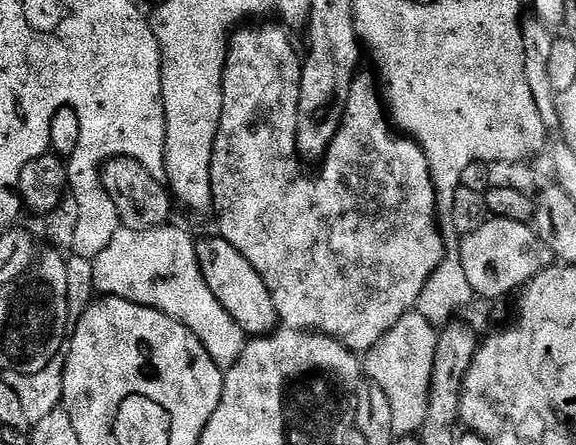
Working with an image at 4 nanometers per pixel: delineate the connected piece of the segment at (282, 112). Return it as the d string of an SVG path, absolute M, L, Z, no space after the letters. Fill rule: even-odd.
M258 21L253 25L239 26L228 43L226 68L222 70L222 116L210 162L210 180L214 194L212 211L213 214L218 214L217 234L224 241L228 241L232 249L240 249L240 253L248 257L252 269L260 273L264 285L268 285L268 293L272 293L272 305L276 305L279 320L285 326L297 331L317 331L319 335L327 335L340 341L349 351L367 353L402 317L417 308L420 293L424 293L424 285L428 285L428 279L432 277L432 273L436 273L440 261L446 256L446 241L442 238L440 230L438 198L434 192L430 162L418 143L392 130L383 96L376 86L375 76L358 73L355 74L354 83L350 86L346 113L342 117L342 127L338 131L338 137L327 149L326 158L321 160L319 167L322 168L319 169L318 175L309 175L302 168L304 163L296 145L298 90L302 76L300 51L290 44L289 33L291 32L285 26L270 22L274 21Z

